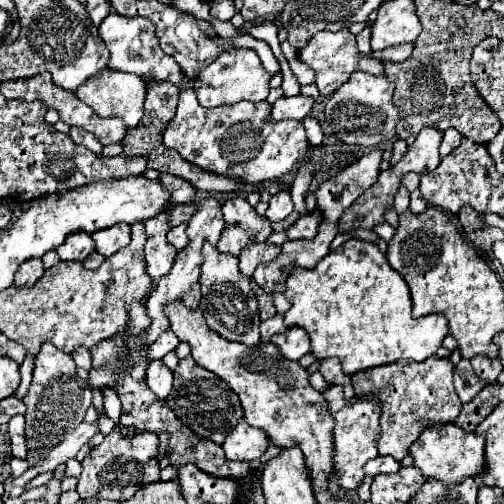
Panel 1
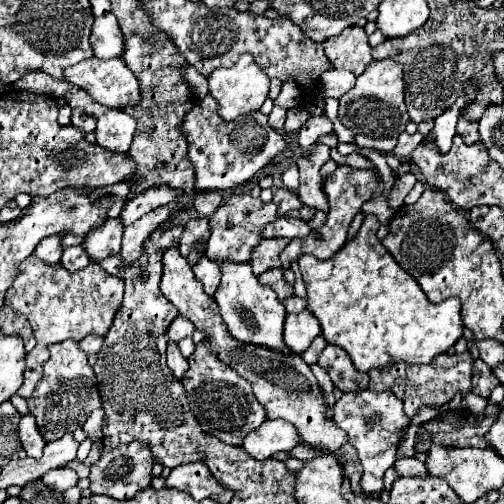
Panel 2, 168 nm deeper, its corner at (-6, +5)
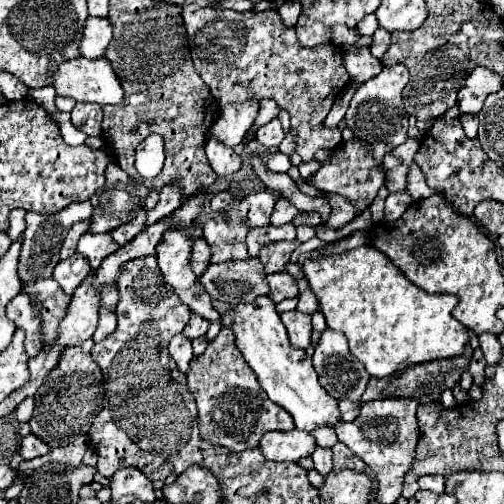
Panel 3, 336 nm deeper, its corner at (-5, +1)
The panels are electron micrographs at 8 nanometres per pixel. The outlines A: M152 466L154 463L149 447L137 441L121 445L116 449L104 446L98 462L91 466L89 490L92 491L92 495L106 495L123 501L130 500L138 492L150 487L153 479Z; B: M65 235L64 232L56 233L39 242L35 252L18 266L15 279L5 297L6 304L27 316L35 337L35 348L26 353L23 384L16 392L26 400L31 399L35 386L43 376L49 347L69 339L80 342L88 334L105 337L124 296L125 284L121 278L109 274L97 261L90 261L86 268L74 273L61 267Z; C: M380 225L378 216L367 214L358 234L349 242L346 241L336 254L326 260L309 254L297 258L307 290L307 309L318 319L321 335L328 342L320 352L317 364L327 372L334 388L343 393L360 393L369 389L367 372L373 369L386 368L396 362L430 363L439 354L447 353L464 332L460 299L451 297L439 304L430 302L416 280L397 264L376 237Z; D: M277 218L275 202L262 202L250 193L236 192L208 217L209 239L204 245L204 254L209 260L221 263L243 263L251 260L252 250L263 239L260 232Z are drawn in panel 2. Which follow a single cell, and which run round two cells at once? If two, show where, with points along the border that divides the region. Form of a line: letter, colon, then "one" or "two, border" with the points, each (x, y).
A: one
B: two, border (33, 254), (46, 263), (59, 263)
C: two, border (328, 343), (334, 343), (341, 347), (349, 355), (351, 362), (358, 369), (366, 373)
D: one

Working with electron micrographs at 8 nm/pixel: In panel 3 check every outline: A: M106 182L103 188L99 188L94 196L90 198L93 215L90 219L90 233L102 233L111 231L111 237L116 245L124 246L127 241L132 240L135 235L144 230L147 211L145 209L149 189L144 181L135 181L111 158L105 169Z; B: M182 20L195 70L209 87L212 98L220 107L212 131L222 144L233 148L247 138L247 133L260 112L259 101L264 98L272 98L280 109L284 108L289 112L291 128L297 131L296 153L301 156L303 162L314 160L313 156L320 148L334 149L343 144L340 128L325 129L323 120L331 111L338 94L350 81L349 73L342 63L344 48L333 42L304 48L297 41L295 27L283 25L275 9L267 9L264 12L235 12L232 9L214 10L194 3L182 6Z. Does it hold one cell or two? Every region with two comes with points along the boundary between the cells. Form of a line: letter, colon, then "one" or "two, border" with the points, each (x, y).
A: two, border (144, 208), (138, 210), (130, 220), (121, 223), (111, 231)
B: two, border (259, 99), (250, 95), (244, 100), (229, 102), (220, 107)

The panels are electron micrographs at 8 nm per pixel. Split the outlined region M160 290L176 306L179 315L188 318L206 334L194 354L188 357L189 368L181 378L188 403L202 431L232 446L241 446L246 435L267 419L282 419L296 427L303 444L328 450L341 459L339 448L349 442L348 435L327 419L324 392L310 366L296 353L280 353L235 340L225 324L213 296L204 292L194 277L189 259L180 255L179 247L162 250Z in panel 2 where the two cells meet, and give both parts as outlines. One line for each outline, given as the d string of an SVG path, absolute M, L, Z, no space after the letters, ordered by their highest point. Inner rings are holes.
M179 247L162 250L160 290L165 298L176 306L179 315L188 318L195 327L206 334L212 352L217 359L232 367L240 376L249 380L255 398L267 413L267 419L282 419L296 427L303 444L316 449L328 450L341 459L339 448L349 442L348 435L336 427L333 419L327 419L324 392L318 384L310 366L296 353L280 353L253 344L242 344L235 340L225 324L218 304L213 296L204 292L200 280L194 277L193 266L189 259L180 255Z
M208 339L197 344L188 361L188 371L184 373L181 381L202 431L224 444L241 446L246 435L267 420L266 410L255 398L251 383L235 369L217 359Z

